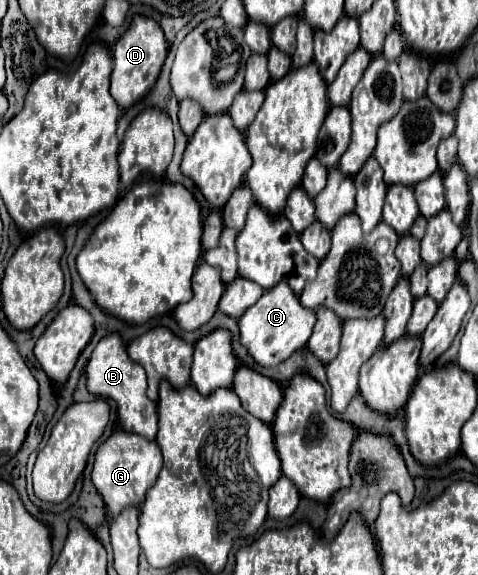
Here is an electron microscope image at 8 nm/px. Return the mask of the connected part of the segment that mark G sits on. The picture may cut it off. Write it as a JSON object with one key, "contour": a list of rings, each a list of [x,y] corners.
{"contour":[[[117,429],[105,443],[99,445],[95,453],[95,465],[93,465],[93,485],[97,493],[103,497],[109,517],[119,515],[123,507],[141,507],[145,493],[149,487],[155,485],[155,479],[161,471],[161,451],[155,441],[147,441],[139,435],[127,433]]]}

